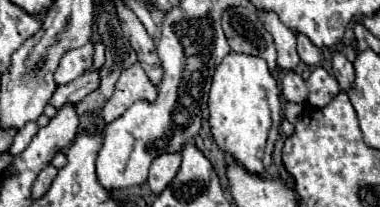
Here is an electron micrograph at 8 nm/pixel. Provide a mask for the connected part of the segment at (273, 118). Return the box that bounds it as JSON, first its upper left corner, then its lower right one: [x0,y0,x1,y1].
[210,53,282,175]

